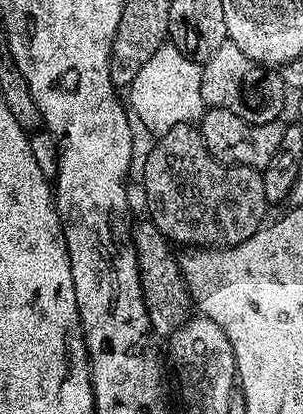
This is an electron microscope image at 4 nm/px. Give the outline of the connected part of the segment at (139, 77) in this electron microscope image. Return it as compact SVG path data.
M173 44L161 46L152 56L152 60L148 60L148 64L144 64L140 72L136 72L136 80L132 80L128 87L128 106L133 117L142 121L145 128L158 136L177 126L197 123L204 113L200 96L201 75L201 65L183 50Z

